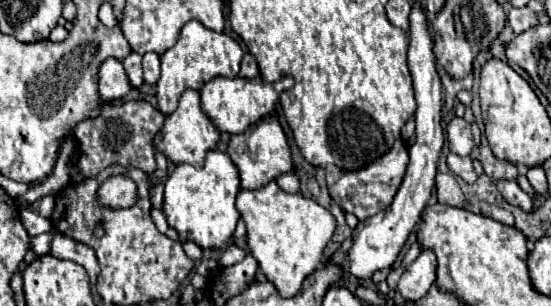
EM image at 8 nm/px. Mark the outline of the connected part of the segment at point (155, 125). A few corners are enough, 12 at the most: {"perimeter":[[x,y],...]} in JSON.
{"perimeter":[[148,101],[102,103],[80,121],[78,171],[156,169],[164,115]]}

